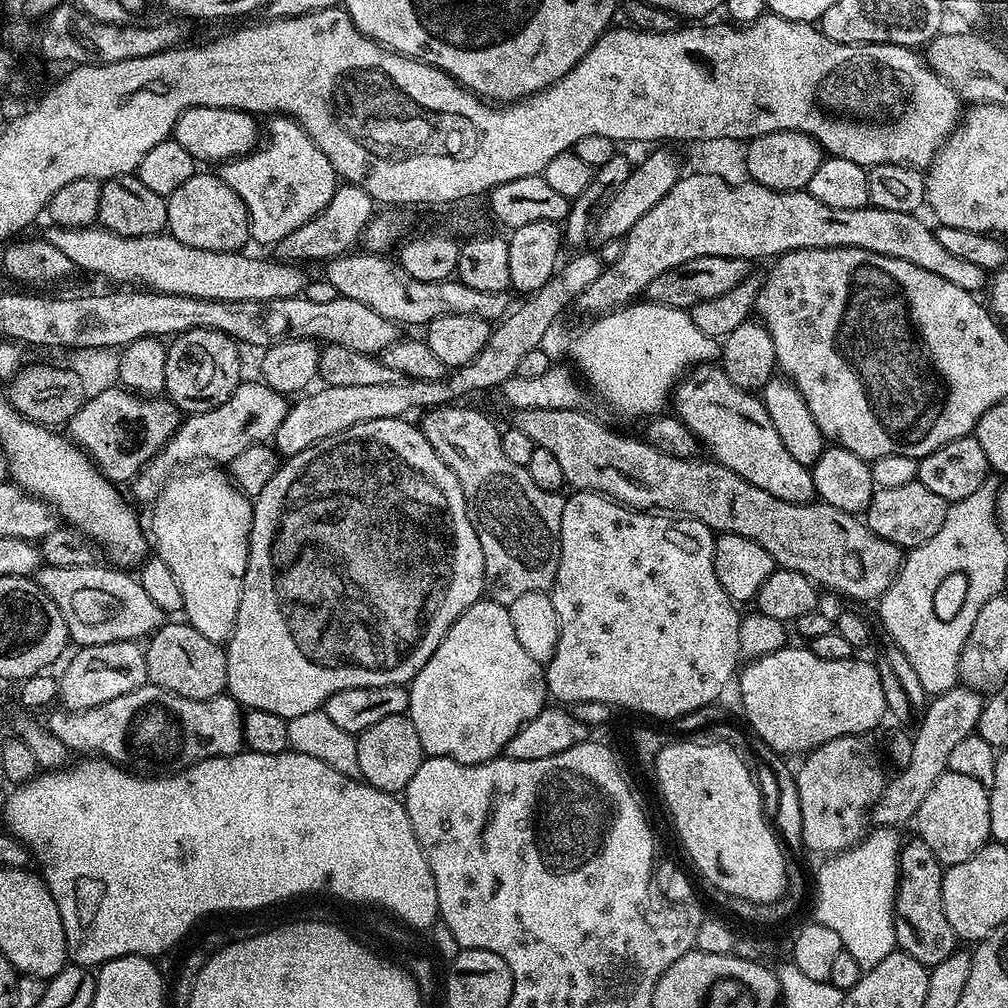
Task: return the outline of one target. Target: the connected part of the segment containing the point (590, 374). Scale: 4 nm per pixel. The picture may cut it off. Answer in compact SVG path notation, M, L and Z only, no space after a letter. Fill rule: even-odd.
M647 302L633 303L631 308L632 316L619 316L621 313L613 310L593 319L596 321L577 338L572 356L576 359L577 366L584 371L585 378L600 391L601 398L614 411L621 412L624 416L651 418L665 411L664 403L667 400L669 403L678 381L685 373L698 364L707 364L717 359L718 344L713 337L698 330L691 315L683 308Z

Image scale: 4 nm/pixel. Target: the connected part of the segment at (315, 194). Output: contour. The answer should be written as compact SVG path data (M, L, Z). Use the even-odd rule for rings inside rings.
M276 114L268 124L268 137L248 155L221 163L220 179L244 199L248 207L248 223L253 241L263 236L279 238L310 222L332 201L338 177L330 158L306 134L291 116Z

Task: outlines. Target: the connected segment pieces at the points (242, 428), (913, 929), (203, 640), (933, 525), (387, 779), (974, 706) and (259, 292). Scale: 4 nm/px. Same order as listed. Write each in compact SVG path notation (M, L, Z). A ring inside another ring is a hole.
M260 380L241 381L234 394L220 407L214 410L187 415L167 443L157 452L155 458L141 469L139 475L131 483L130 489L140 502L155 503L161 489L171 477L170 473L180 464L190 464L198 460L208 459L212 462L227 464L248 450L254 444L271 441L280 428L284 416L290 407L287 397L270 389Z
M919 838L913 840L905 839L900 846L900 874L896 882L896 906L894 915L896 917L896 948L901 952L910 954L918 962L925 966L931 966L938 962L946 962L950 954L957 951L958 937L946 922L946 910L942 910L942 878L944 877L944 868L940 859L926 846L926 842Z
M168 622L157 628L147 641L144 657L148 683L170 690L182 698L213 700L228 687L225 649L210 638L198 634L198 630L194 630L187 622Z
M911 480L906 486L876 488L866 509L866 523L874 535L886 542L894 542L902 550L916 548L922 542L934 538L946 519L949 501L938 498L934 490L926 490L919 480Z
M405 714L394 718L382 718L374 726L356 736L358 770L363 783L377 788L379 792L403 793L404 787L414 778L414 770L426 759L418 730L414 730L412 717Z
M967 686L951 688L927 701L922 712L924 717L921 718L920 725L912 736L910 762L903 765L898 777L889 779L879 802L870 813L871 821L877 827L897 827L906 821L915 821L918 806L922 806L926 794L930 794L934 782L938 782L938 778L942 778L942 774L948 771L950 754L954 751L954 746L958 746L962 738L976 732L976 723L985 703L985 697L981 693Z
M47 225L42 238L51 245L57 246L66 258L70 258L73 267L79 271L90 270L100 274L114 282L122 282L124 286L137 286L162 293L174 293L186 295L197 299L216 301L246 301L254 300L270 303L275 299L287 299L300 296L305 291L308 283L308 275L300 269L299 265L281 260L266 260L264 258L250 258L246 252L226 252L201 250L198 247L187 246L171 236L171 233L163 232L158 235L146 236L122 236L114 234L99 226L90 228L64 228L56 225Z

